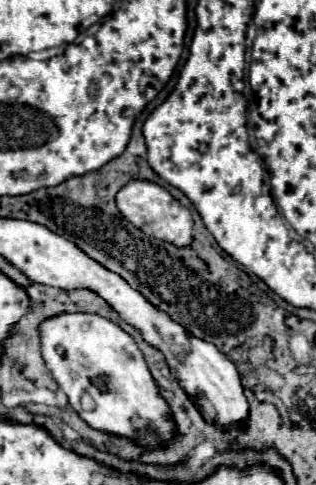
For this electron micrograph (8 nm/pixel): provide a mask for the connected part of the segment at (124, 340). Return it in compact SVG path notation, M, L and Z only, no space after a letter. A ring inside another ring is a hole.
M89 313L53 317L41 325L41 349L59 389L87 425L107 435L131 439L143 447L151 443L153 447L163 447L175 439L177 423L171 407L161 397L133 337L119 325ZM85 395L89 395L89 403L83 399Z

